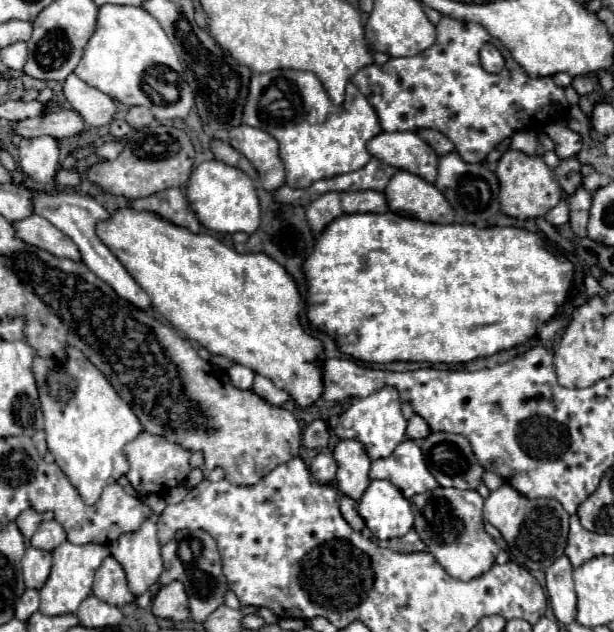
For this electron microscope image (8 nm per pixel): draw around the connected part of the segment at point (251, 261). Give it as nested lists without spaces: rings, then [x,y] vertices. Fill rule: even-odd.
[[[121,207],[117,209],[109,219],[105,221],[97,221],[97,235],[99,239],[113,251],[113,255],[121,261],[121,265],[129,271],[129,275],[147,291],[147,295],[151,297],[151,303],[153,307],[181,333],[187,335],[187,339],[191,341],[197,341],[201,347],[205,347],[211,355],[223,355],[235,363],[241,363],[245,367],[249,367],[251,371],[271,379],[279,389],[285,389],[293,401],[299,405],[299,407],[311,407],[311,403],[315,403],[321,393],[323,393],[323,379],[321,379],[321,359],[319,355],[323,353],[323,345],[317,337],[309,335],[303,331],[301,323],[299,323],[299,311],[301,311],[301,297],[299,297],[299,291],[297,291],[297,285],[295,281],[289,277],[289,273],[277,263],[273,261],[269,255],[265,253],[235,253],[233,249],[229,249],[227,245],[223,245],[219,239],[207,235],[207,233],[191,233],[189,229],[185,227],[179,227],[179,225],[173,225],[171,221],[165,221],[163,217],[159,217],[157,213],[153,211],[135,211],[131,207]]]

